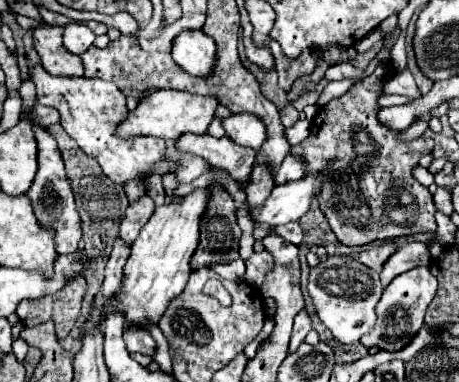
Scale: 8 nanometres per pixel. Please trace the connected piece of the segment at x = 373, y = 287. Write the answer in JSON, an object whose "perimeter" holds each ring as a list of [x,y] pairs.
{"perimeter":[[[328,256],[312,268],[308,280],[308,294],[314,300],[316,314],[342,344],[358,344],[364,334],[374,330],[378,322],[376,304],[380,302],[382,292],[384,288],[378,272],[352,260],[350,256]]]}

